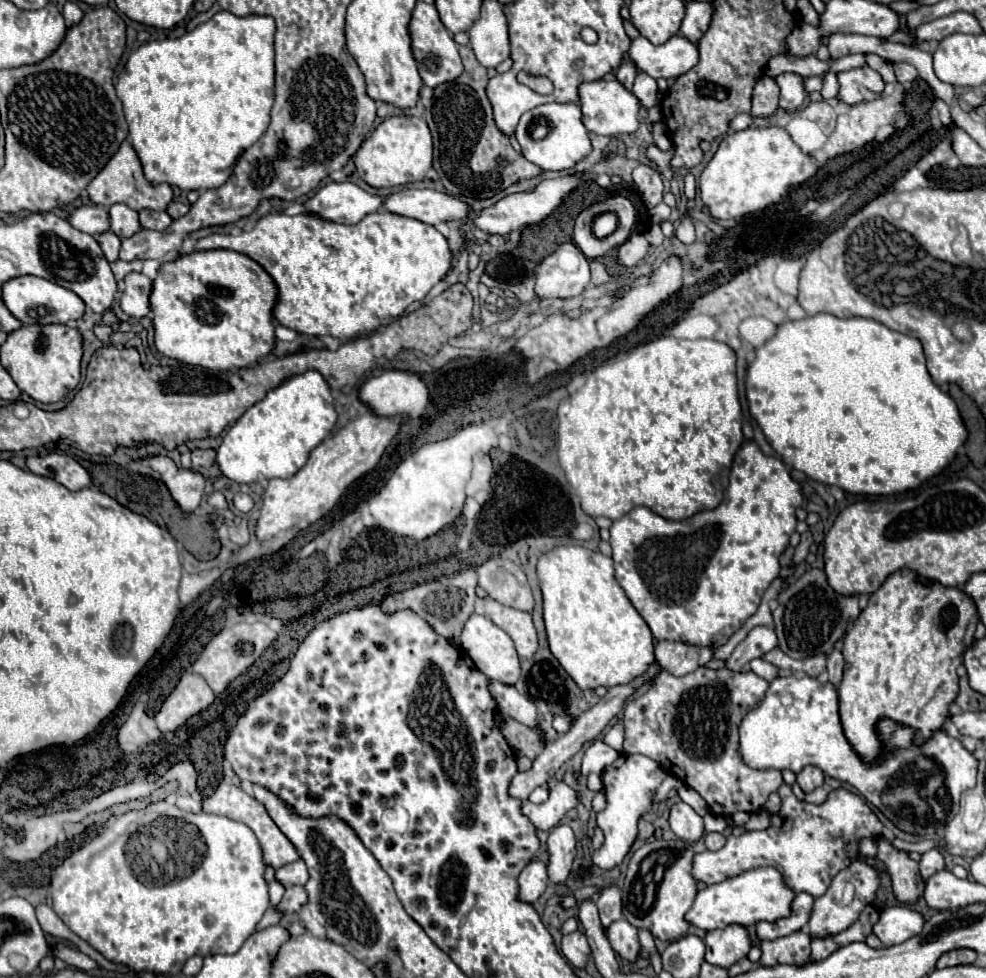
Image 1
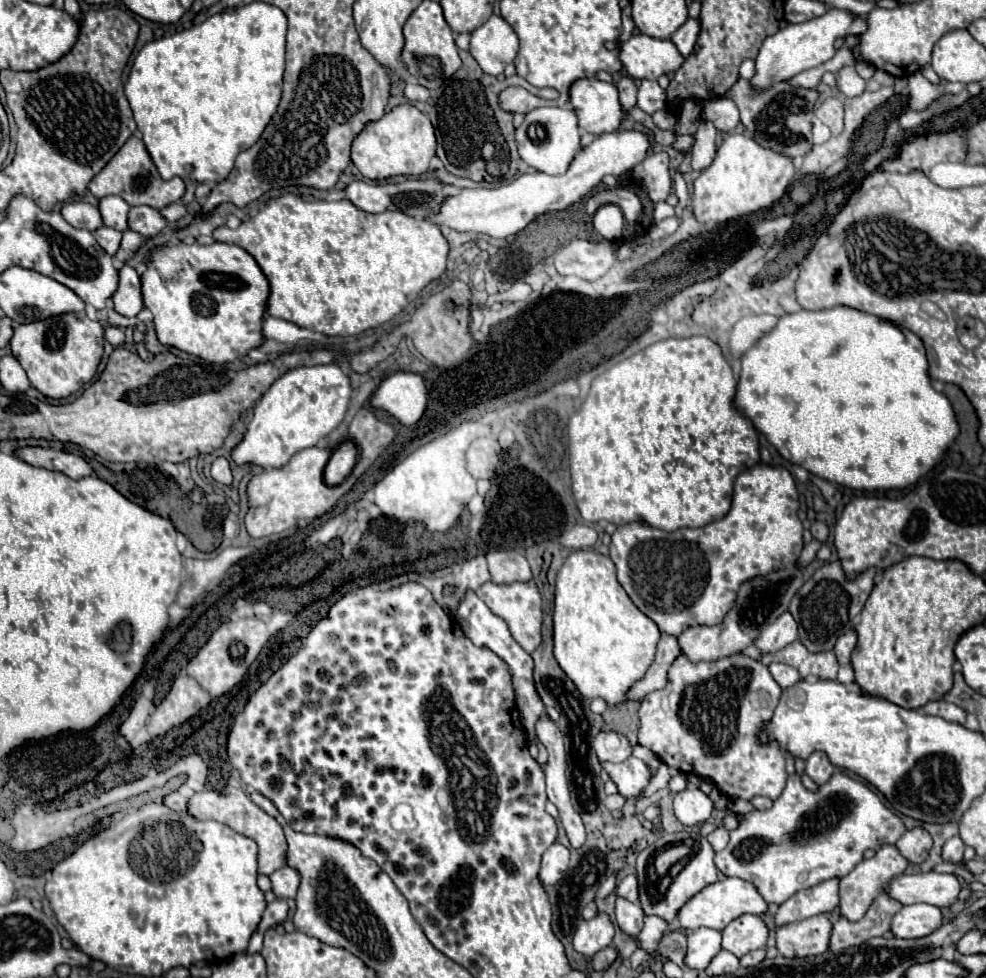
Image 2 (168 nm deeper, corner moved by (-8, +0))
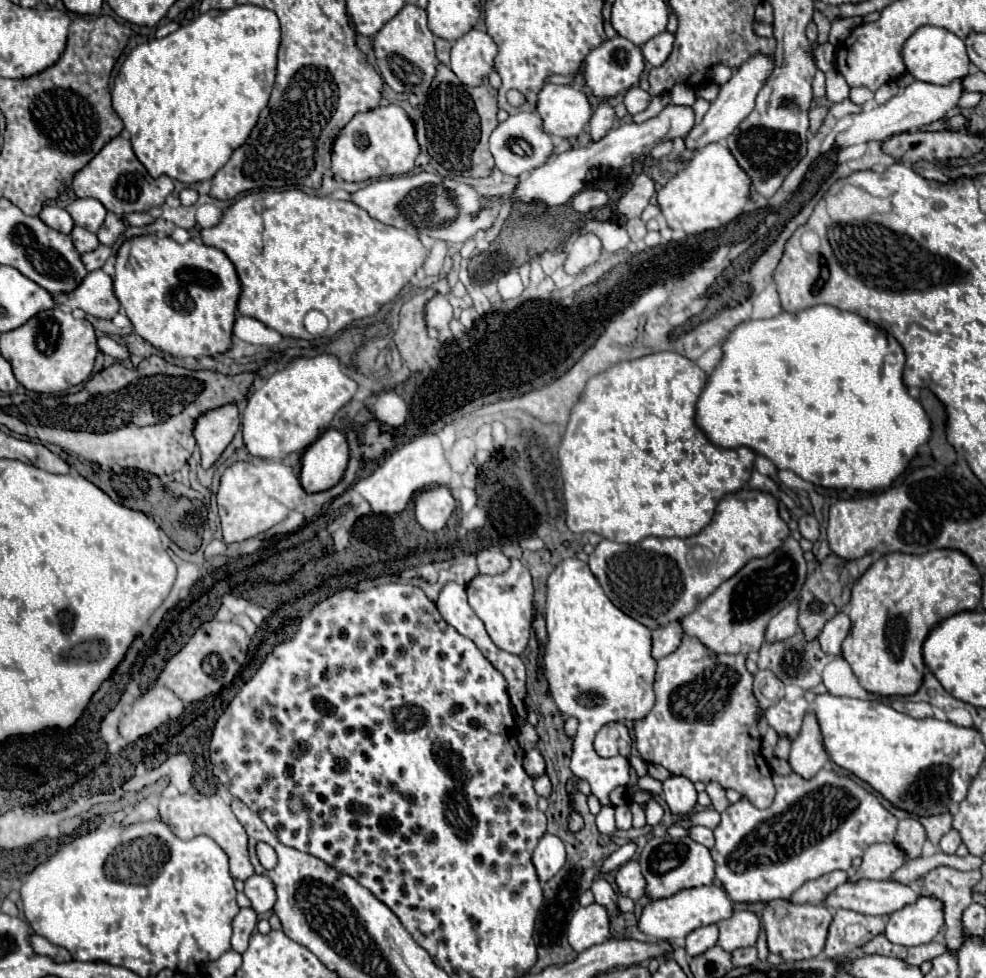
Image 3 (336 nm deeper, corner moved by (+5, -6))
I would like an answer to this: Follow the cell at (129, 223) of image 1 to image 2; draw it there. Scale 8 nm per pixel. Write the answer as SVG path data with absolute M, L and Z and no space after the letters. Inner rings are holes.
M107 196L99 200L99 212L103 216L103 224L109 228L115 228L119 232L125 232L127 226L127 210L131 206L127 206L127 202L123 202L123 198L119 196Z

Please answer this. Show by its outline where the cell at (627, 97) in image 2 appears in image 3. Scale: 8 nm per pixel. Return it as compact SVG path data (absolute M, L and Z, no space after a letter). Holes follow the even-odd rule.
M602 102L590 118L590 138L592 138L592 142L602 140L602 136L606 136L606 132L610 132L612 124L614 124L614 108L608 102Z

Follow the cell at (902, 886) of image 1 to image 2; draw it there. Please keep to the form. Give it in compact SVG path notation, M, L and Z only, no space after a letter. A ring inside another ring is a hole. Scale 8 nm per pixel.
M915 828L915 830L907 830L899 842L895 842L897 850L903 854L903 858L907 858L911 864L921 864L927 860L927 854L929 854L929 848L931 848L933 840L931 836L921 830L921 828Z

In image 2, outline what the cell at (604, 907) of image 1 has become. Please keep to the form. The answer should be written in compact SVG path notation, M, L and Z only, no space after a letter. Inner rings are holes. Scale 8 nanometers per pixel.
M629 874L623 880L619 880L617 896L627 898L629 902L637 902L637 878L635 878L635 874Z

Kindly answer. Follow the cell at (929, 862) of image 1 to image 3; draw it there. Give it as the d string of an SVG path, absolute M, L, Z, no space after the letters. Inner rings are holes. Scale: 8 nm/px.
M952 828L948 834L944 834L942 840L940 840L940 848L942 848L942 852L946 852L946 854L954 854L960 844L962 844L962 838L958 836L958 830L954 830L954 828Z

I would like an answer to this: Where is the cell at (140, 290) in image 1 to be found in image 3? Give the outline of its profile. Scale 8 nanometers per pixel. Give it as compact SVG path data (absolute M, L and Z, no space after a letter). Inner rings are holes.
M102 270L88 272L88 276L82 280L82 284L78 284L78 288L74 288L74 292L52 294L52 298L56 304L82 308L86 314L106 320L110 320L120 310L112 290L112 278Z

